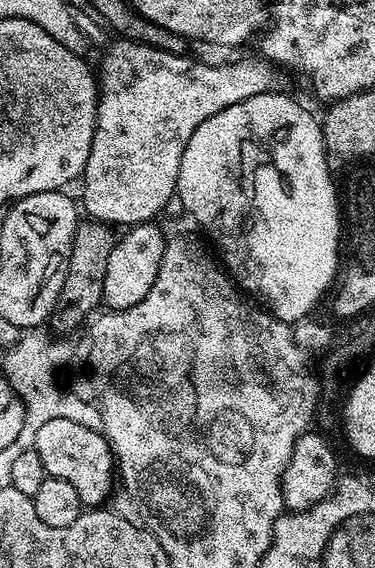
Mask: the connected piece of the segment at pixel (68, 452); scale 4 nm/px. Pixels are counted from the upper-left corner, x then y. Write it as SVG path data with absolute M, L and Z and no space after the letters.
M55 418L38 429L35 444L38 458L42 458L45 473L54 478L63 478L78 490L81 505L100 506L112 492L114 480L114 453L103 431L82 426L69 418Z

